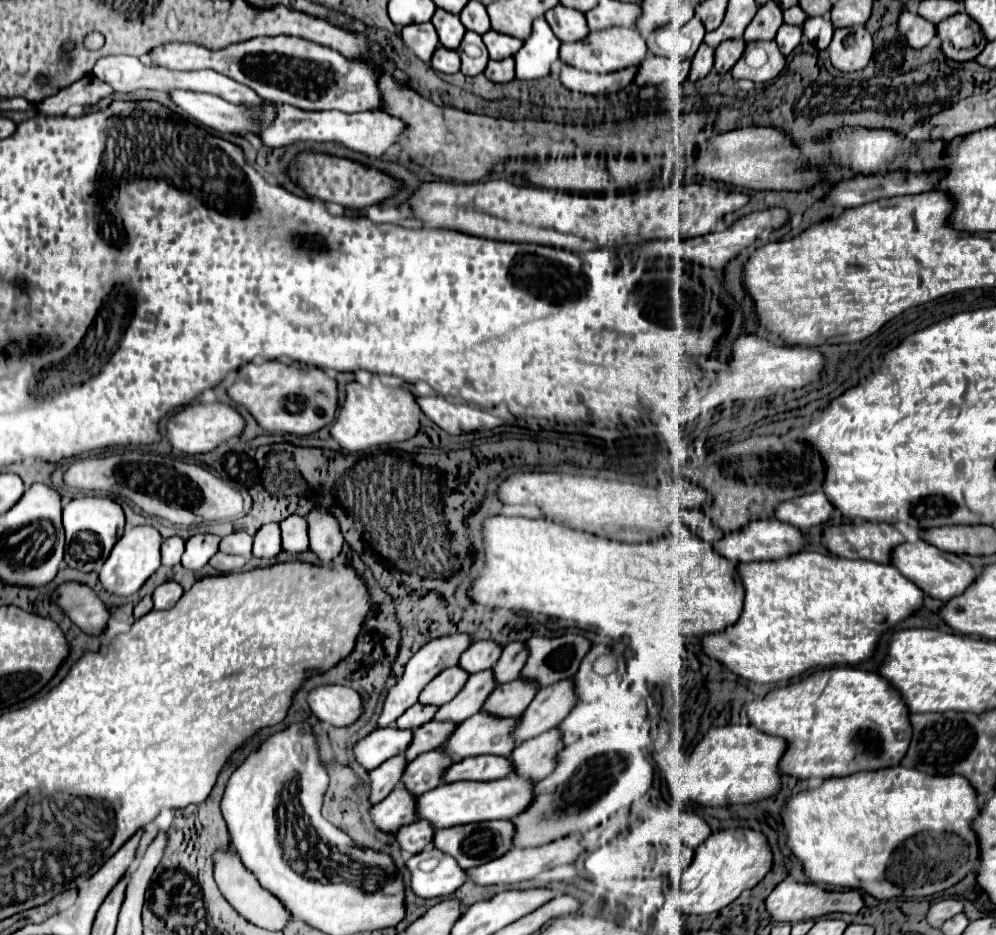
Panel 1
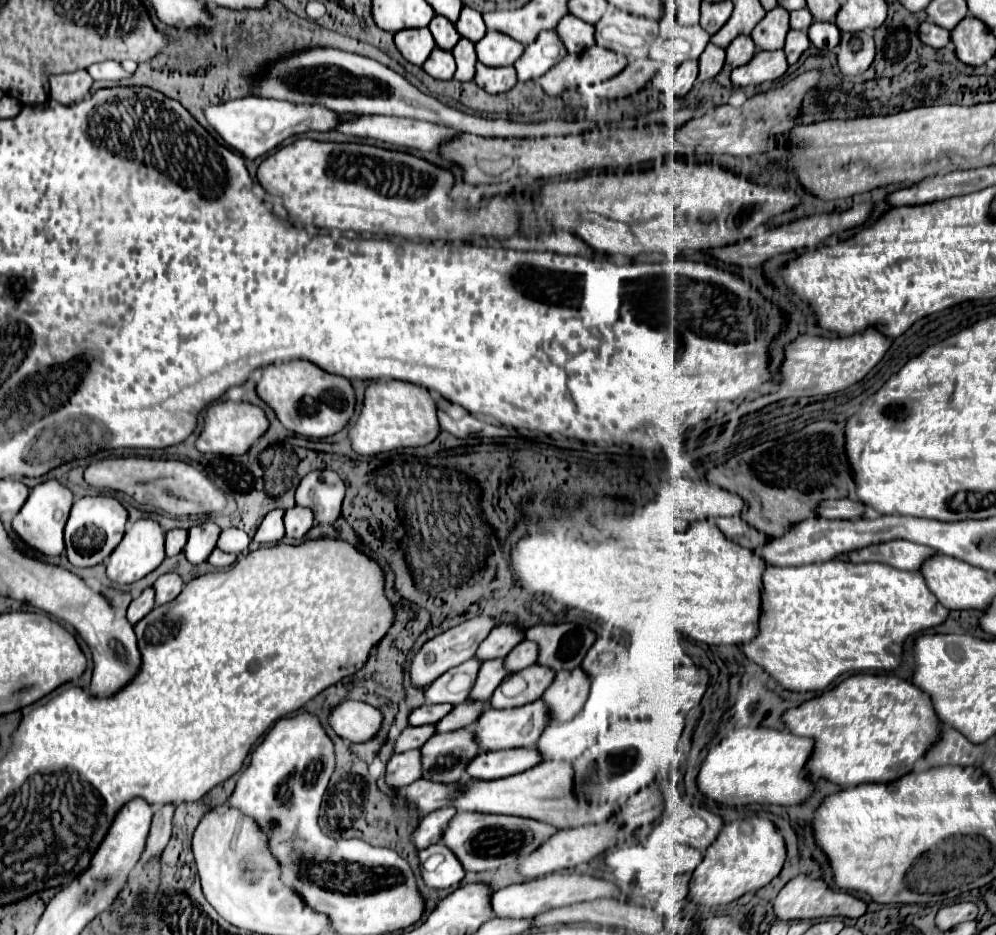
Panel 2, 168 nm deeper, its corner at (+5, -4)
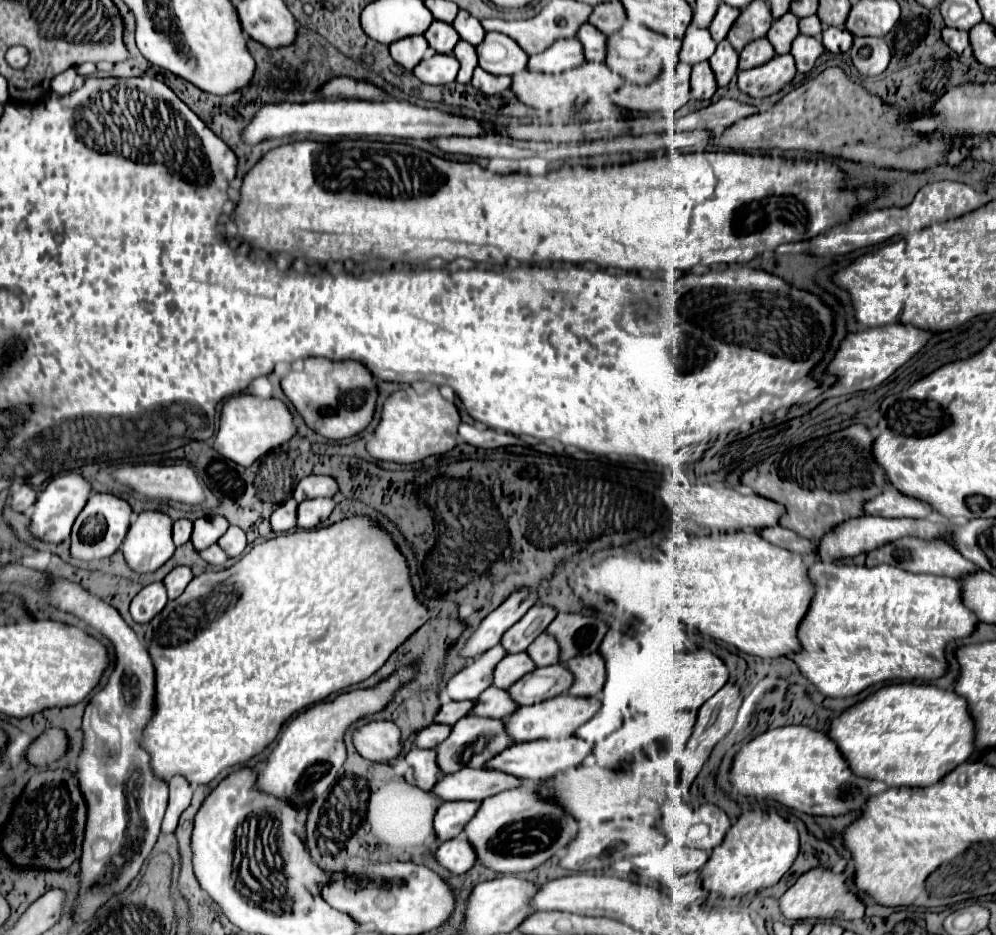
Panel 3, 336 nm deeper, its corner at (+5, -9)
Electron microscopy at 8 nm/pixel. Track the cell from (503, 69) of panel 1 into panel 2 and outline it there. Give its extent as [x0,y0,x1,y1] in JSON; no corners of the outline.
[473,63,517,93]

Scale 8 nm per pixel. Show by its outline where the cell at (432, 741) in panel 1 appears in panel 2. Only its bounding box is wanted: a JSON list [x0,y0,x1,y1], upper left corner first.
[435,701,485,733]

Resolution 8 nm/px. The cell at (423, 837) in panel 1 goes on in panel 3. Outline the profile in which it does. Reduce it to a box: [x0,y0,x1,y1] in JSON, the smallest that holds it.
[435,800,479,842]

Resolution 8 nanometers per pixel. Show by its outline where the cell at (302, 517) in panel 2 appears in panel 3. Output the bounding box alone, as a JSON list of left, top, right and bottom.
[297,496,337,530]

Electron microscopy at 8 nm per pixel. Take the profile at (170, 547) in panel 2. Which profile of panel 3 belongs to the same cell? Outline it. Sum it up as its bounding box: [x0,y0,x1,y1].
[173,518,193,546]

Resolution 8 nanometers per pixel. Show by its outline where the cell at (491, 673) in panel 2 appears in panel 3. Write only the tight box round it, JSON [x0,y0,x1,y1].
[493,652,537,688]

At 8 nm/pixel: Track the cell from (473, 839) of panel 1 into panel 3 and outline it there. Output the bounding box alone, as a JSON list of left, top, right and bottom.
[465,782,579,874]

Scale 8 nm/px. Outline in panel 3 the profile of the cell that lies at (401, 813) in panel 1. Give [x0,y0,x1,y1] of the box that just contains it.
[433,768,523,802]

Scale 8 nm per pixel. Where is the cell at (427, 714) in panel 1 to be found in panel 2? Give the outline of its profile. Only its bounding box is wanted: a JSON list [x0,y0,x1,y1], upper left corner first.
[409,705,453,727]

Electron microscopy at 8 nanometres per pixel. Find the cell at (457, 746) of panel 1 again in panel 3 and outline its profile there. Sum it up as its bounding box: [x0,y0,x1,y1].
[507,694,601,742]

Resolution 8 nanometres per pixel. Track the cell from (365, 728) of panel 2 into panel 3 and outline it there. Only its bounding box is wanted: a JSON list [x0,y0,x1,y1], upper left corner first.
[353,722,401,762]

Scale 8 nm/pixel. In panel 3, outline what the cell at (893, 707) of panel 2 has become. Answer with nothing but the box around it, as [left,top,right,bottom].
[827,682,975,786]

